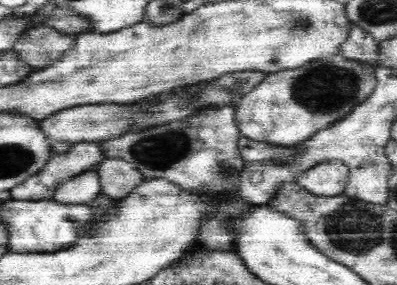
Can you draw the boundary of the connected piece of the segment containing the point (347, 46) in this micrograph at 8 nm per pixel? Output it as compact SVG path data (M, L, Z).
M352 23L351 33L340 46L340 54L347 59L357 60L376 68L378 47L379 40L365 32L360 26Z

